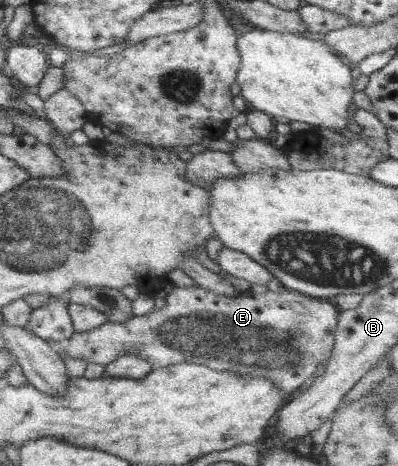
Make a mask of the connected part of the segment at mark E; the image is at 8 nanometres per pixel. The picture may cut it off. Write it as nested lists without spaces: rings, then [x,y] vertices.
[[[174,286],[166,296],[166,306],[162,309],[154,309],[122,323],[107,320],[94,330],[75,333],[69,338],[68,354],[72,358],[104,366],[120,355],[136,355],[150,362],[154,368],[192,363],[207,366],[215,371],[230,370],[248,377],[269,378],[290,397],[318,370],[320,364],[327,364],[331,357],[340,309],[326,300],[306,296],[284,287],[281,289],[279,292],[267,290],[263,294],[240,292],[236,297],[226,297],[200,286]]]

